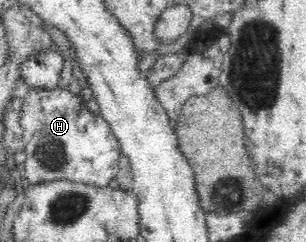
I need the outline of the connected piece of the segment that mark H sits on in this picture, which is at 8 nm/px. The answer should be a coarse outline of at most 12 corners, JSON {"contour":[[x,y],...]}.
{"contour":[[29,88],[19,122],[30,184],[105,187],[119,141],[85,94]]}

